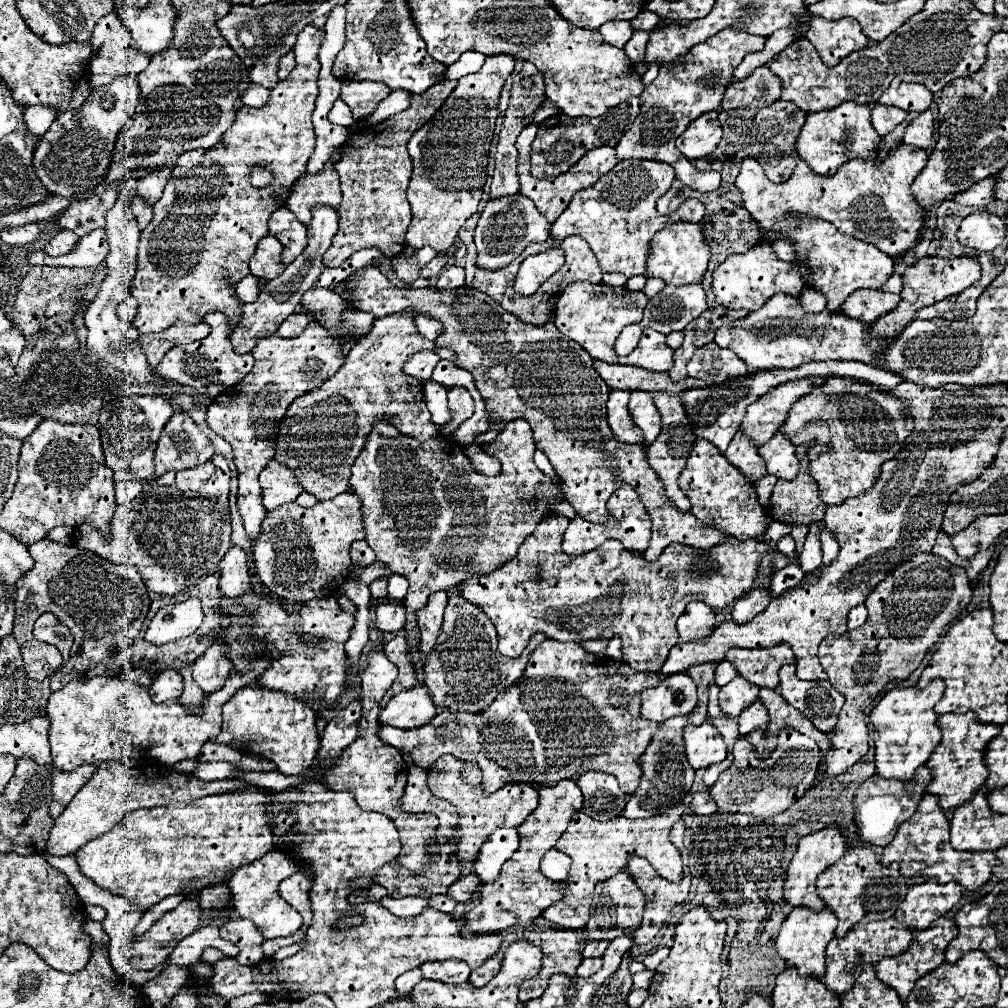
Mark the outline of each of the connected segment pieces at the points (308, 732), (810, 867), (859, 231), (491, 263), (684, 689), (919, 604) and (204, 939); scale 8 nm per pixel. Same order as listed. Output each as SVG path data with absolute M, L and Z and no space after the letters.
M247 686L239 690L223 706L223 728L215 738L217 744L227 744L243 754L263 756L277 764L285 776L299 776L307 770L319 750L319 734L315 728L317 714L309 702L291 698L283 692L271 692L263 686Z
M825 828L825 830L819 830L815 834L801 838L797 852L787 868L787 878L785 878L785 886L783 886L785 902L793 908L805 906L805 908L811 908L815 912L821 912L825 902L817 896L815 880L823 870L827 870L831 864L835 864L845 854L845 850L847 850L847 842L845 842L845 836L841 834L839 828Z
M901 144L883 164L877 164L875 158L871 158L871 160L851 160L851 162L843 164L835 176L819 176L803 160L799 160L793 176L785 184L773 184L771 180L767 180L761 166L759 168L741 168L735 184L743 194L745 208L759 222L759 226L763 230L767 230L767 236L769 236L771 242L783 238L783 234L775 228L777 228L777 220L785 218L787 214L793 214L797 218L799 216L815 216L815 218L831 222L843 234L855 236L863 242L871 242L873 246L877 246L879 250L889 254L891 258L901 258L901 256L905 256L905 252L909 252L915 246L915 242L919 240L921 230L925 226L925 212L919 206L919 202L915 200L915 196L911 192L911 184L917 178L917 174L925 168L927 158L929 156L927 156L925 150Z
M521 194L489 200L475 228L477 266L489 272L509 266L531 242L545 242L549 238L549 228L551 224L545 220L545 216L539 214L535 204Z
M687 674L665 676L655 688L647 688L641 692L641 716L657 724L673 716L687 716L695 708L695 704L697 704L697 688Z
M929 552L915 554L911 556L911 560L899 564L899 568L895 568L895 572L891 572L883 582L879 582L875 586L875 592L867 596L865 608L869 610L869 618L863 626L849 630L841 636L827 636L819 644L821 666L827 672L833 688L845 696L845 704L843 710L839 712L839 722L835 726L835 736L831 740L833 746L825 756L825 776L837 776L845 772L847 768L857 764L861 756L867 754L869 732L865 716L869 712L869 706L889 682L907 680L911 676L911 672L921 664L925 654L941 638L945 628L961 614L961 610L969 604L969 600L971 600L971 582L959 566L953 566L945 558L939 558Z
M205 926L205 930L197 930L191 936L187 936L183 942L177 944L173 954L169 956L167 964L177 964L177 966L189 966L189 964L199 964L201 954L207 946L219 948L227 958L235 958L239 954L239 948L231 942L225 942L219 936L217 926Z

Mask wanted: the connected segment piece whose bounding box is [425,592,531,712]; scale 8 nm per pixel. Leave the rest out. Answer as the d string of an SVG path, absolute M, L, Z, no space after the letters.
M453 592L449 594L437 644L425 660L425 686L437 706L481 712L499 692L509 688L523 674L529 654L531 648L525 648L519 658L505 658L497 650L497 630L489 616L481 608L467 602L459 592Z

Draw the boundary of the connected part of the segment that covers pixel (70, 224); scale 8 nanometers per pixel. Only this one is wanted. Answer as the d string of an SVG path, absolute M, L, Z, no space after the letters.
M105 190L101 194L95 194L85 200L75 200L59 218L57 226L75 232L77 236L87 236L95 228L105 228L105 212L109 206L115 204L111 196L117 196L117 192Z

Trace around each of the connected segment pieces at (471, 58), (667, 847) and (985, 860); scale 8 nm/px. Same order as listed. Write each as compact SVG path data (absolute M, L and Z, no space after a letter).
M465 52L461 54L461 60L457 60L455 64L451 64L451 68L447 68L447 78L459 80L465 74L473 74L483 66L483 60L485 56L479 52Z
M679 804L667 810L665 814L659 814L647 820L629 820L625 816L617 816L609 822L597 822L583 812L575 812L571 816L571 824L567 832L561 836L557 844L557 850L565 852L571 858L569 876L567 880L563 880L563 886L567 888L567 892L563 892L563 900L559 900L559 904L551 904L551 908L543 912L543 918L567 930L585 928L589 920L595 884L621 872L627 866L629 856L633 854L649 860L649 864L659 872L659 876L667 878L669 882L679 882L683 878L681 856L679 856L679 850L669 842L669 830L683 816L683 810L685 806Z
M925 794L919 808L911 820L903 822L897 836L881 852L881 864L889 866L897 862L901 866L901 876L907 886L923 884L929 878L939 878L941 882L957 882L965 890L979 890L993 878L993 866L999 862L993 852L957 852L949 844L949 820L937 804L937 798Z

